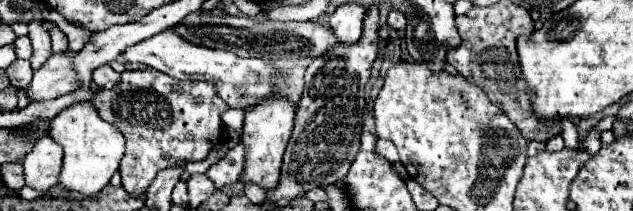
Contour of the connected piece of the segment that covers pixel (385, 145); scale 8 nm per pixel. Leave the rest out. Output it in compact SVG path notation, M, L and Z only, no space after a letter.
M378 140L376 142L376 150L388 160L388 162L392 162L392 164L396 164L400 158L398 158L398 150L396 150L396 146L390 142L390 140Z

